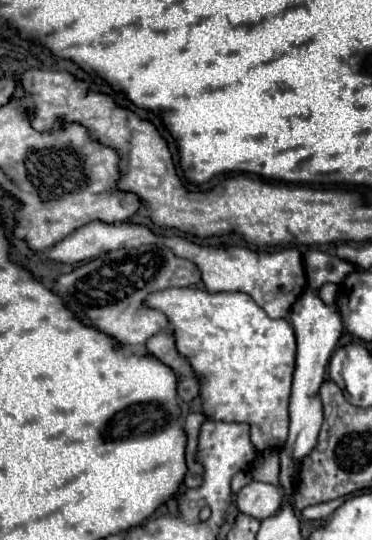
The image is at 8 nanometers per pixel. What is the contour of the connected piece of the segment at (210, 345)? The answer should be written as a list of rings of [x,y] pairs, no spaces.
[[[163,289],[149,293],[143,301],[149,309],[159,309],[167,315],[175,337],[177,351],[187,357],[193,373],[199,377],[199,397],[203,415],[211,421],[249,423],[253,445],[259,451],[269,447],[281,449],[287,441],[287,401],[291,375],[295,367],[295,333],[289,321],[271,319],[249,295],[243,293],[209,293],[205,289]]]

